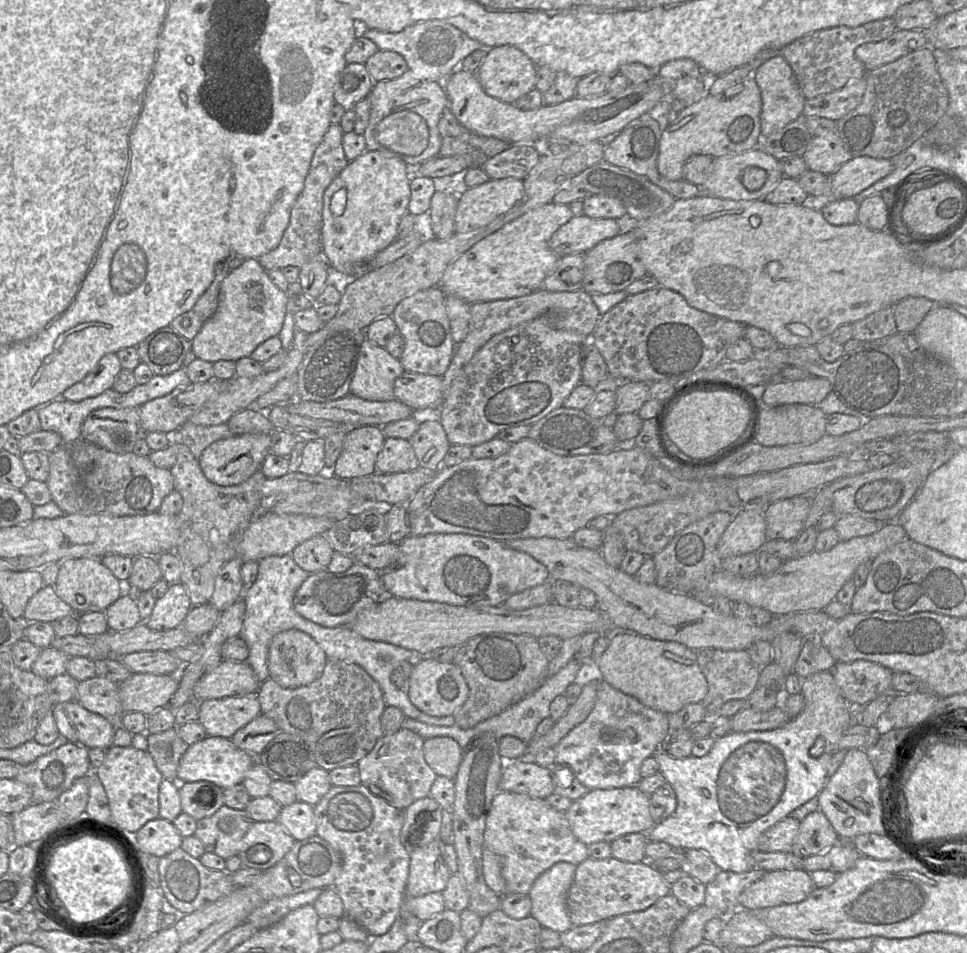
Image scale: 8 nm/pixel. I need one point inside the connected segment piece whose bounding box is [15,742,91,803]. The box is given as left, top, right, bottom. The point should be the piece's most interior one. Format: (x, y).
(49, 776)

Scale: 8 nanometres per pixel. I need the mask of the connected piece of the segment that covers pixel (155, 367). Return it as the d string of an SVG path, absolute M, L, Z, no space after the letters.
M168 326L149 335L136 348L154 375L168 375L183 366L191 341Z

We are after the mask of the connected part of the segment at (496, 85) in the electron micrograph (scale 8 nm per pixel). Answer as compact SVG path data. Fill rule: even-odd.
M513 45L490 48L474 73L488 95L506 103L514 103L536 87L537 66Z

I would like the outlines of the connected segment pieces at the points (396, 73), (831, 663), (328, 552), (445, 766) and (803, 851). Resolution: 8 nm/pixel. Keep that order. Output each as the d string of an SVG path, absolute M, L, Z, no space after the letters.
M378 50L365 65L374 82L398 78L409 70L402 55L388 50Z
M805 640L793 672L801 679L823 671L831 671L837 662L820 643Z
M317 535L304 541L291 553L297 565L310 574L327 570L334 554L325 535Z
M439 736L425 739L424 757L437 776L455 779L464 750L452 738Z
M819 810L801 822L792 846L792 854L805 859L820 854L841 842L827 817Z

